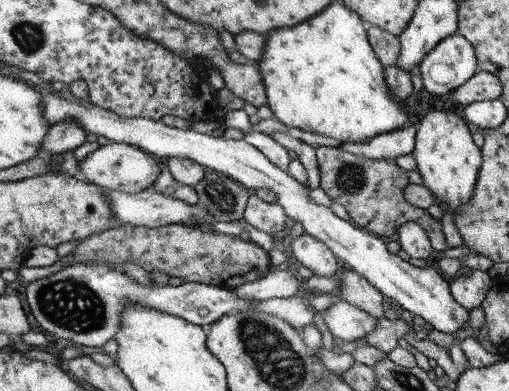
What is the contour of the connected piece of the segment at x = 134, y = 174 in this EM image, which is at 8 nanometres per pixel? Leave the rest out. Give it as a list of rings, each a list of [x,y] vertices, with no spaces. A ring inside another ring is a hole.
[[[101,141],[99,149],[80,161],[79,174],[86,182],[98,185],[102,189],[136,194],[155,185],[154,181],[159,177],[160,169],[154,157],[139,148],[124,143]]]

